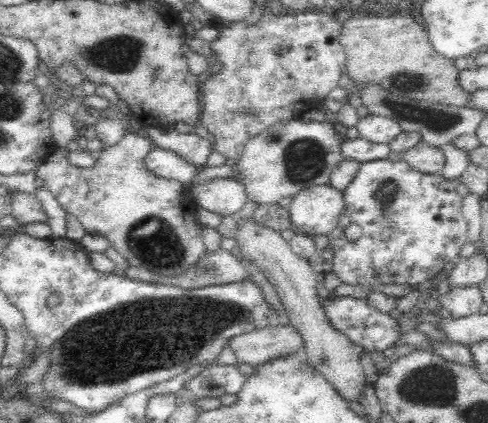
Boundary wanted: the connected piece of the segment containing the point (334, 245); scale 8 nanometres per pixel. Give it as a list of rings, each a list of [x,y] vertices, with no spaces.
[[[392,156],[389,159],[372,160],[363,162],[362,168],[354,177],[354,180],[344,189],[344,198],[346,199],[346,210],[340,216],[340,222],[336,228],[333,228],[327,235],[329,236],[329,247],[333,255],[333,272],[342,279],[344,283],[373,285],[374,283],[406,283],[416,286],[419,282],[431,279],[436,272],[442,270],[448,262],[457,261],[460,256],[462,245],[468,241],[468,223],[464,216],[463,200],[456,191],[457,180],[448,180],[448,177],[442,176],[441,172],[427,173],[412,168],[412,165],[400,156]]]

